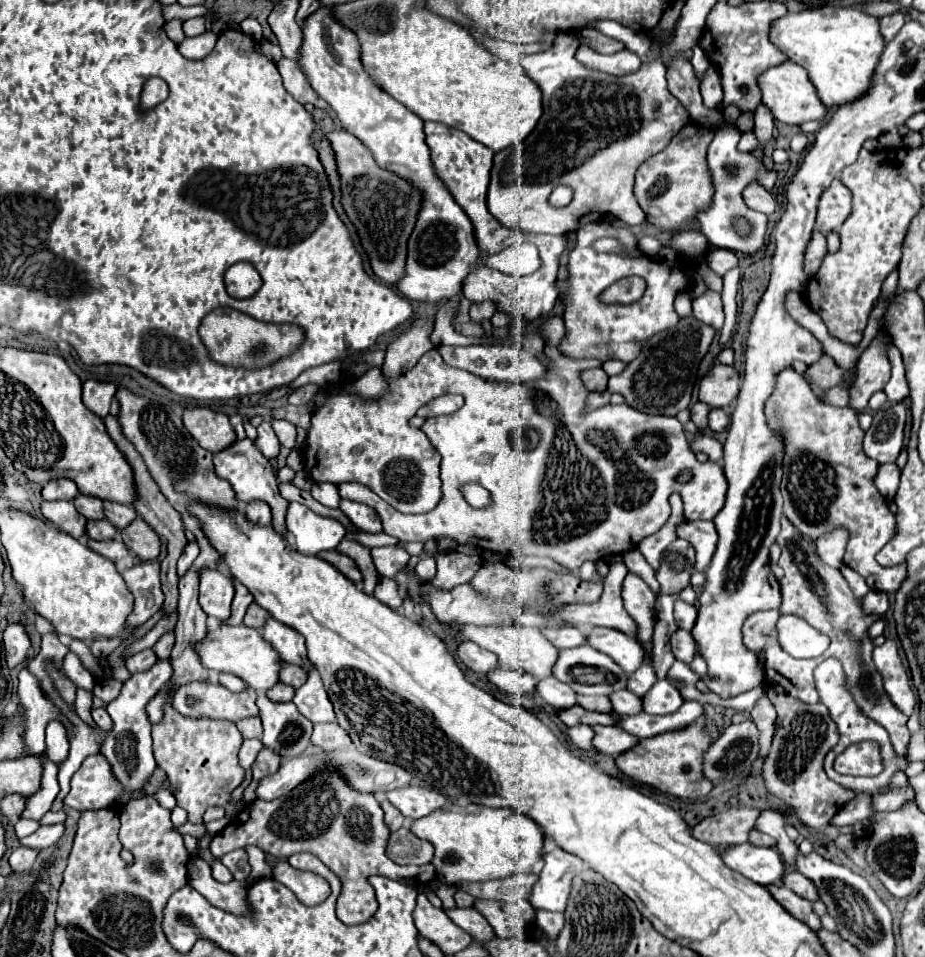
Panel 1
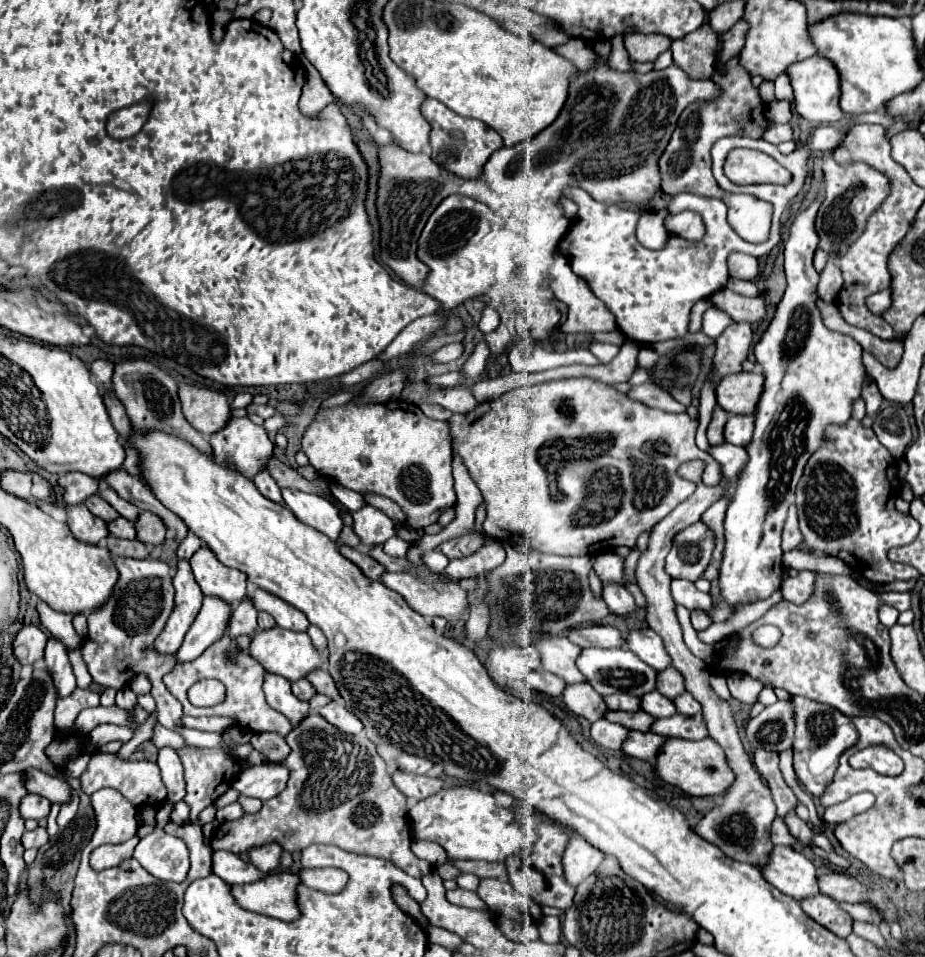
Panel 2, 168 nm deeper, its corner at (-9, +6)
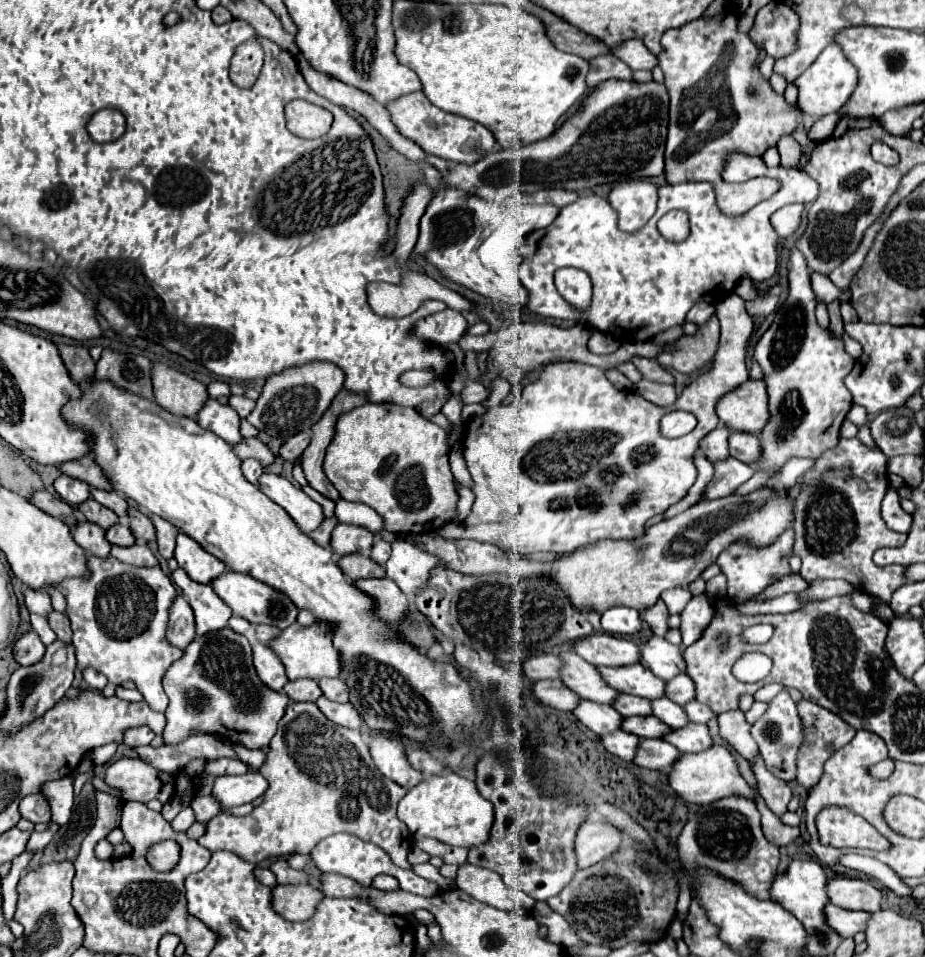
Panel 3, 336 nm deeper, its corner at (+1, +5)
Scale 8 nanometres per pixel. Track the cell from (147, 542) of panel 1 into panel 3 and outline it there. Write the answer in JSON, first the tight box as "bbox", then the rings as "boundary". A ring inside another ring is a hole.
{"bbox":[128,508,156,542],"boundary":[[[130,508],[128,516],[130,516],[130,530],[132,530],[136,540],[150,542],[150,540],[156,538],[156,530],[154,530],[154,526],[152,526],[152,522],[150,522],[150,518],[146,514],[142,514],[140,510]]]}

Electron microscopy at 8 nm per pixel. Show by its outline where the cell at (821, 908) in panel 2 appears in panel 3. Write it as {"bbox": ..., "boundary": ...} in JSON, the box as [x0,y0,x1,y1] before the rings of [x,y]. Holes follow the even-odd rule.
{"bbox":[824,904,870,938],"boundary":[[[834,904],[824,906],[824,914],[826,914],[828,926],[832,926],[832,930],[840,934],[840,938],[848,938],[848,936],[854,936],[856,932],[862,932],[870,916],[866,912],[852,912]]]}

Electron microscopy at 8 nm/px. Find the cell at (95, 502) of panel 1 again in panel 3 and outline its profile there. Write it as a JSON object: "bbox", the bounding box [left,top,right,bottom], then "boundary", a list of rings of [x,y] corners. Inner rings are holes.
{"bbox":[78,498,118,530],"boundary":[[[88,498],[86,502],[82,502],[82,504],[78,506],[78,510],[84,514],[84,518],[86,518],[88,522],[94,522],[94,524],[102,526],[104,530],[110,528],[110,526],[114,526],[114,524],[118,522],[118,516],[116,516],[112,510],[108,510],[106,506],[98,504],[98,502],[92,500],[92,498]]]}

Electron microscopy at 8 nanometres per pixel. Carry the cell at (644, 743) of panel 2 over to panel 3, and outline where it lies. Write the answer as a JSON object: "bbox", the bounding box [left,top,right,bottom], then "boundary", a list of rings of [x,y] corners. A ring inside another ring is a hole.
{"bbox":[634,740,678,772],"boundary":[[[640,740],[640,750],[636,750],[634,764],[648,770],[668,772],[668,768],[678,758],[678,750],[664,740]]]}

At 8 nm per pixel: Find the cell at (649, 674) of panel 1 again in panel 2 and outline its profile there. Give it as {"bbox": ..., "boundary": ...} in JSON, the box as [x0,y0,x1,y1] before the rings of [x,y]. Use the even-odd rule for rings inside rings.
{"bbox":[656,667,686,699],"boundary":[[[670,667],[670,669],[662,671],[662,673],[658,673],[656,689],[658,689],[662,695],[666,695],[666,697],[670,697],[670,699],[676,699],[678,695],[682,695],[682,693],[686,691],[682,673],[680,673],[678,669],[674,669],[674,667]]]}

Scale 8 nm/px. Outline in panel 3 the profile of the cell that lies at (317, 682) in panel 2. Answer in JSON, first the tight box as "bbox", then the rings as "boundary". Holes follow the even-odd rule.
{"bbox":[318,678,348,702],"boundary":[[[322,678],[318,680],[322,696],[334,702],[348,702],[348,688],[340,678]]]}

